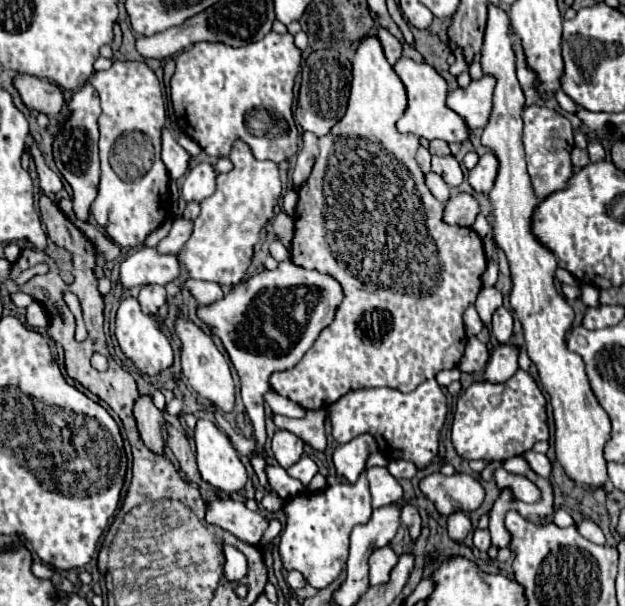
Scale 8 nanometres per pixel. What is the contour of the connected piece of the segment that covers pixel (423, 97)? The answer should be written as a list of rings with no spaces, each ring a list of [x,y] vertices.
[[[400,57],[394,63],[394,71],[402,79],[402,83],[406,87],[406,95],[408,95],[408,107],[406,107],[404,115],[400,117],[400,121],[396,123],[400,133],[414,133],[414,135],[424,137],[428,141],[444,139],[448,143],[460,143],[460,141],[468,139],[464,119],[460,115],[454,115],[454,111],[450,111],[446,107],[448,85],[442,79],[442,75],[436,73],[436,69],[432,69],[430,65],[416,63],[416,61],[408,59],[408,57]]]

